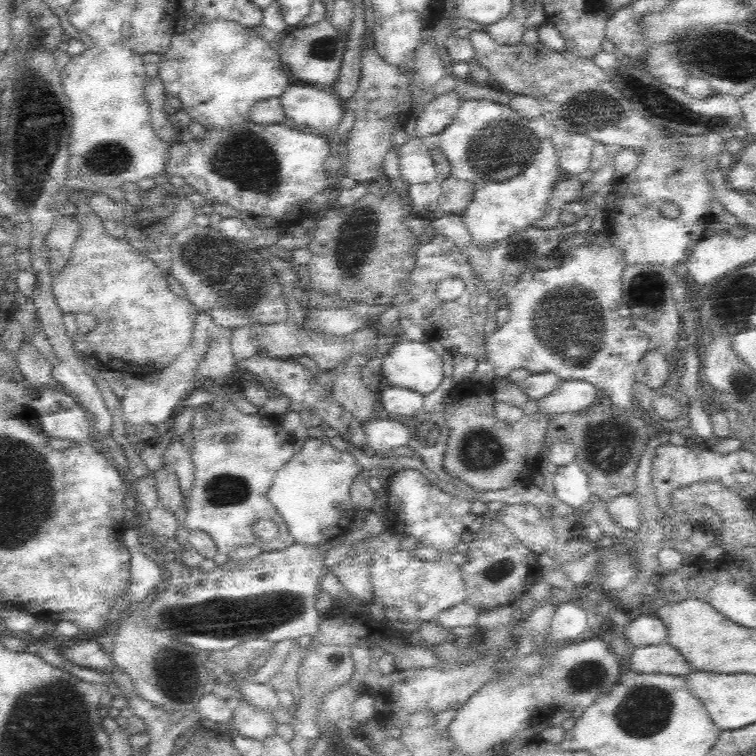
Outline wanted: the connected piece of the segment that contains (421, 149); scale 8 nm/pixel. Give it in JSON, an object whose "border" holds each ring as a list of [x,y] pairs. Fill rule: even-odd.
{"border":[[[410,136],[410,140],[396,148],[400,156],[400,176],[408,186],[426,184],[438,178],[436,166],[432,160],[430,150],[424,146],[422,138]]]}

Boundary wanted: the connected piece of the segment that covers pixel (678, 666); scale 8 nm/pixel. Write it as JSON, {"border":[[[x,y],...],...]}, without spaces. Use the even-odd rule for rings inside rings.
{"border":[[[666,642],[642,646],[630,650],[628,668],[636,674],[664,674],[664,676],[686,676],[692,668],[684,656]]]}

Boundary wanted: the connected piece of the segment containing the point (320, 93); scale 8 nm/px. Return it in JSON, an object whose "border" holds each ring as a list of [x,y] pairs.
{"border":[[[288,86],[280,96],[284,116],[294,124],[310,128],[310,132],[328,134],[332,128],[340,128],[340,120],[346,112],[346,106],[330,88],[316,86]]]}

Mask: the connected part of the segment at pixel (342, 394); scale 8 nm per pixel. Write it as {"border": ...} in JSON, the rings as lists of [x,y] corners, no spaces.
{"border":[[[348,362],[338,364],[332,370],[332,396],[346,412],[350,412],[362,426],[374,420],[374,390],[368,390],[366,378],[360,374],[362,366],[348,366]]]}

